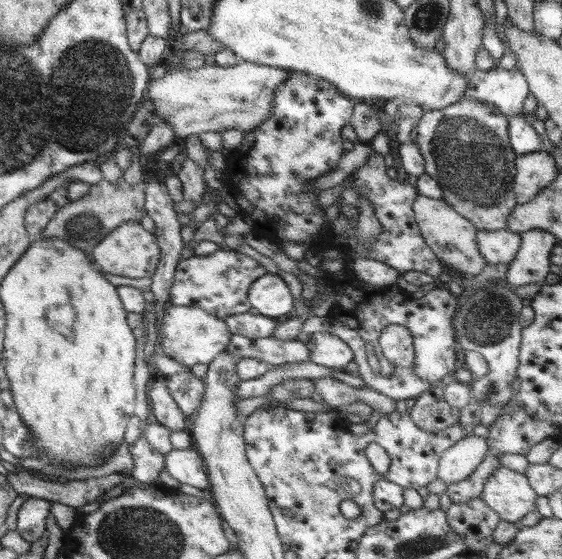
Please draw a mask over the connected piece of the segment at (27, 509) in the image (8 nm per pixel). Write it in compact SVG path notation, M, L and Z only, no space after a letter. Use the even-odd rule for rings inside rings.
M28 498L24 500L17 514L16 531L24 541L32 543L46 532L46 520L50 513L51 500Z

